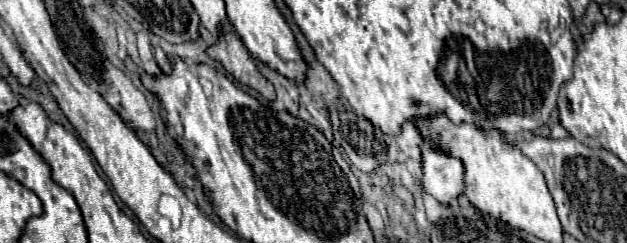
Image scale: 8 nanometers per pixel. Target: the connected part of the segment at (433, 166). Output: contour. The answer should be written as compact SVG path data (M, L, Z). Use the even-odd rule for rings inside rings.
M422 148L422 180L426 194L448 206L464 190L464 168L460 160L446 156L436 148Z

